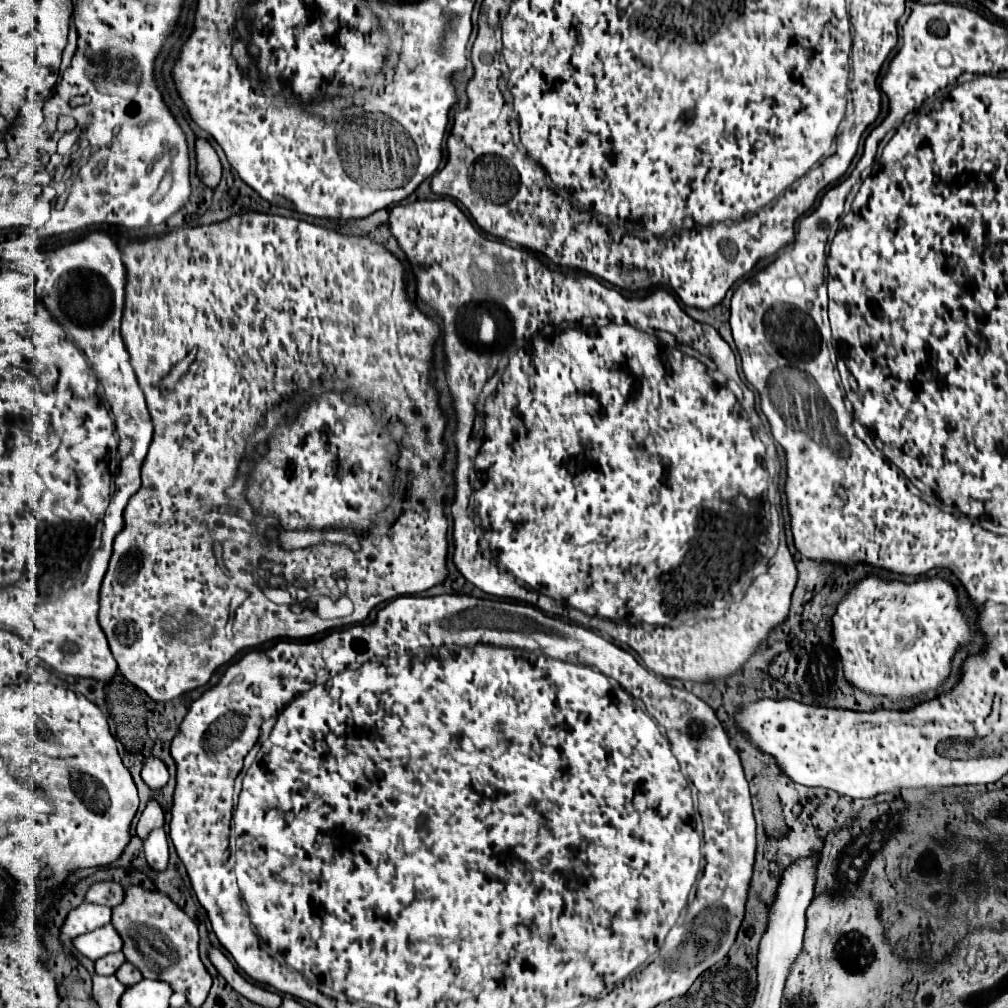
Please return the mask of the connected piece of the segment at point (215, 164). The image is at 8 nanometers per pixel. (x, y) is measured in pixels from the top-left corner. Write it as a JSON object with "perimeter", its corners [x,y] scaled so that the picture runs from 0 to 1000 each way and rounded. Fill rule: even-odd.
{"perimeter":[[[195,139],[193,141],[193,153],[195,153],[195,175],[197,179],[207,185],[213,187],[219,179],[219,161],[215,151],[211,149],[211,145],[205,139]]]}

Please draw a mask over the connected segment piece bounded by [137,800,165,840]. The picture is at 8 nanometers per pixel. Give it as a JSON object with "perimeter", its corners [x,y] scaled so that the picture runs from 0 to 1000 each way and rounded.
{"perimeter":[[[148,794],[146,802],[142,804],[142,808],[140,808],[140,812],[138,812],[138,817],[136,817],[136,829],[138,829],[140,833],[144,833],[144,829],[148,829],[148,825],[150,825],[152,821],[160,821],[162,817],[164,817],[164,813],[162,813],[162,804],[160,804],[160,800],[158,800],[154,794]]]}

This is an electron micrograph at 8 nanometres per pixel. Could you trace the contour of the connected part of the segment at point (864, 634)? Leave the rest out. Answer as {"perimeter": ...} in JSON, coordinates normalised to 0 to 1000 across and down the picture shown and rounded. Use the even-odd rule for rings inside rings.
{"perimeter":[[[874,573],[852,577],[830,601],[826,611],[826,635],[836,655],[838,673],[858,687],[880,690],[884,696],[894,696],[910,688],[930,688],[943,667],[945,651],[953,641],[961,639],[965,631],[965,625],[949,599],[947,583],[936,573],[910,575],[904,579]]]}

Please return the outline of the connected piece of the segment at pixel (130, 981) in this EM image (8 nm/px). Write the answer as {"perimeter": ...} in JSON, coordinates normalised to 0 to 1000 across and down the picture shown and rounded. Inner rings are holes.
{"perimeter":[[[124,954],[124,956],[116,962],[114,968],[116,968],[122,976],[126,976],[126,978],[132,978],[132,976],[136,976],[138,972],[142,972],[140,964],[138,964],[132,956],[128,956],[128,954]]]}

